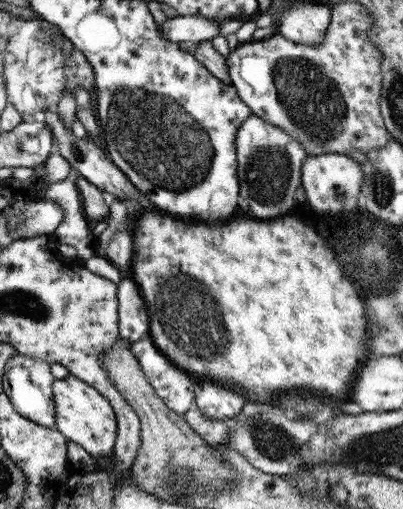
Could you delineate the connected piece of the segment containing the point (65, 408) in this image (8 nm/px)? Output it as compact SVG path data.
M71 374L67 378L56 379L52 391L56 410L55 428L99 460L111 457L117 438L117 421L110 402L95 387Z

